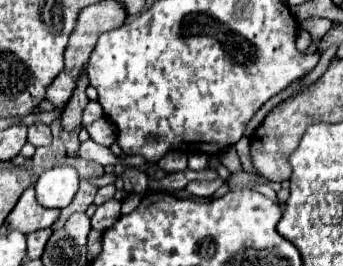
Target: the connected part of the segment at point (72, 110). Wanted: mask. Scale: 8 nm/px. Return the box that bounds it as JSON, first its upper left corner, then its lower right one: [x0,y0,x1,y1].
[62,69,88,129]

